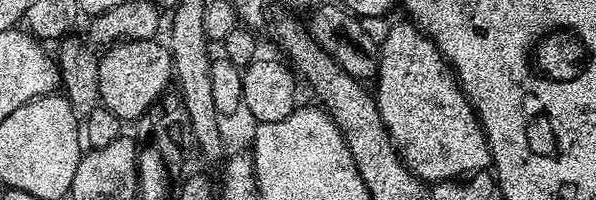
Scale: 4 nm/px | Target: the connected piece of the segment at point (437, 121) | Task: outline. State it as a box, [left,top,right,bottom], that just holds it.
[374,21,492,184]

